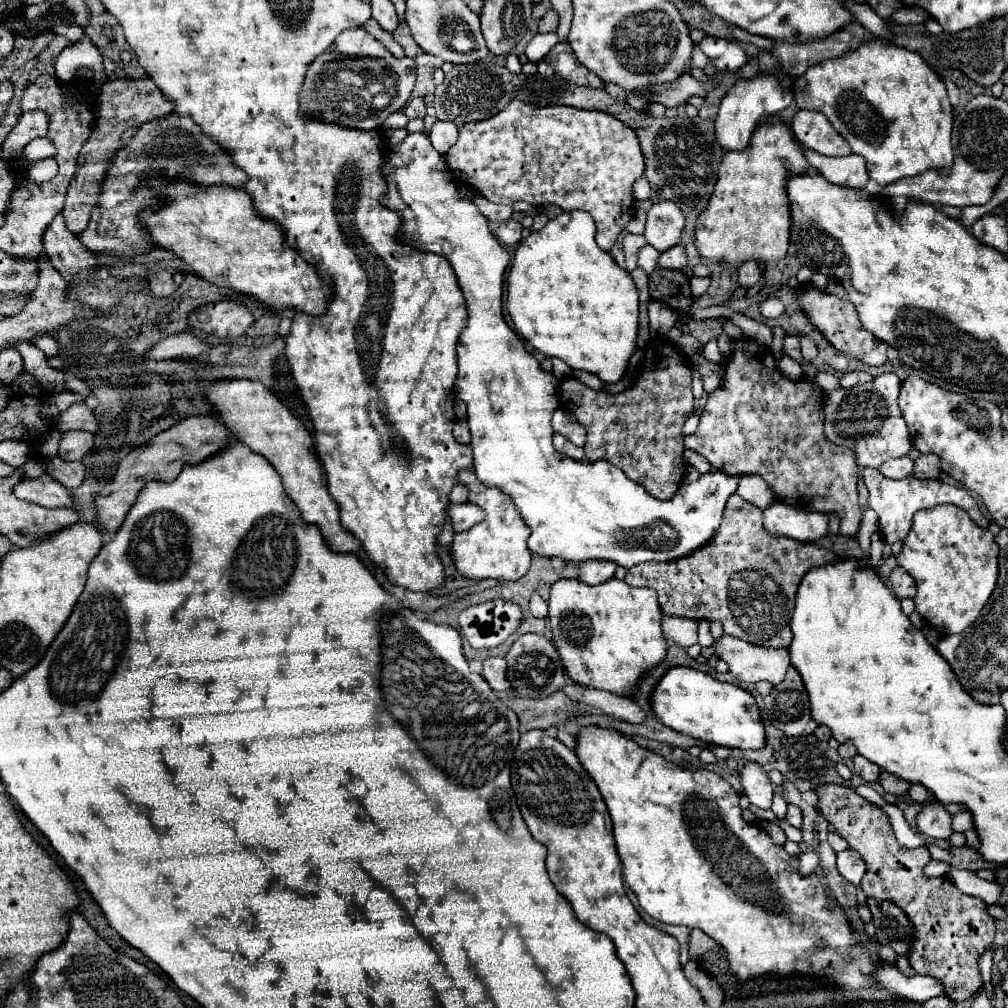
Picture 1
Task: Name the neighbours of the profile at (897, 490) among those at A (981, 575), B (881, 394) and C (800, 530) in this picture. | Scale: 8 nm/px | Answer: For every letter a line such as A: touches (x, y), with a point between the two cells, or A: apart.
A: touches (945, 504)
B: touches (869, 466)
C: apart

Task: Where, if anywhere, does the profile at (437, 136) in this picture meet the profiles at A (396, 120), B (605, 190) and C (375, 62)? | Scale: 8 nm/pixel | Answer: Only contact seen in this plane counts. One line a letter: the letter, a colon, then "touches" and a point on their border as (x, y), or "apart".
A: apart
B: touches (454, 143)
C: apart

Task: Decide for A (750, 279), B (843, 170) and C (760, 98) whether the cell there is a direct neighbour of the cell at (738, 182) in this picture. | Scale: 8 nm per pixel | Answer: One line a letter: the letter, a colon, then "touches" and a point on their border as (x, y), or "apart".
A: touches (749, 260)
B: touches (807, 160)
C: touches (752, 133)

